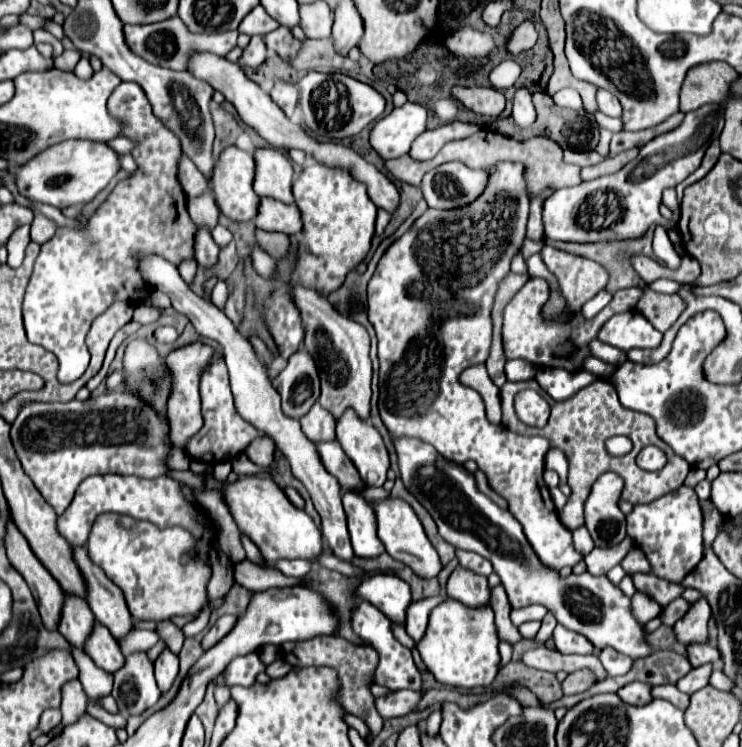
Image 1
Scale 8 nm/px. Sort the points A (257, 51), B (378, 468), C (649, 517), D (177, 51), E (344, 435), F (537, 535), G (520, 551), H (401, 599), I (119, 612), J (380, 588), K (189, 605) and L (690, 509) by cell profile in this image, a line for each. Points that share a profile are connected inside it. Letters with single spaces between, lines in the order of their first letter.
A
B E
C L
D
F
G
H J
I
K

